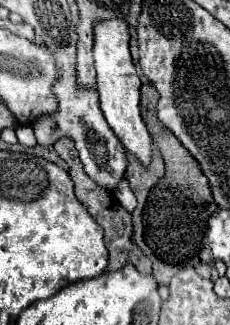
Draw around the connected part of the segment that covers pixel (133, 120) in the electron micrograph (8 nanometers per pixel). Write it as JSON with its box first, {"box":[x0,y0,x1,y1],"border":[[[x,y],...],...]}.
{"box":[94,19,152,167],"border":[[[124,19],[100,21],[94,27],[94,35],[94,65],[98,73],[96,83],[104,117],[114,135],[122,141],[124,149],[132,153],[144,167],[148,167],[152,163],[152,137],[140,117],[140,79],[128,49],[128,23]]]}

